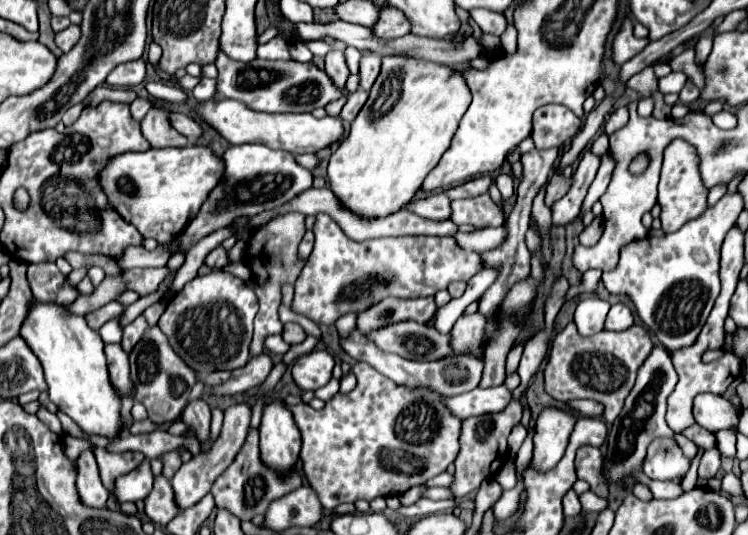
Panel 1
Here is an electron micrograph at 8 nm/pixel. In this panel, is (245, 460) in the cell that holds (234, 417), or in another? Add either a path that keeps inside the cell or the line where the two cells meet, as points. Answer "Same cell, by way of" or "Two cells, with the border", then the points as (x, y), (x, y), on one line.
Two cells, with the border (209, 494), (215, 480), (231, 465), (234, 457), (239, 453), (241, 446), (245, 443), (246, 431), (250, 427)

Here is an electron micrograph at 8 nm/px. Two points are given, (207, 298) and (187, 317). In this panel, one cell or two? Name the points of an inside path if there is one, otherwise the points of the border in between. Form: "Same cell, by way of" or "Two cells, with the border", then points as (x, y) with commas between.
Same cell, by way of (189, 316)

